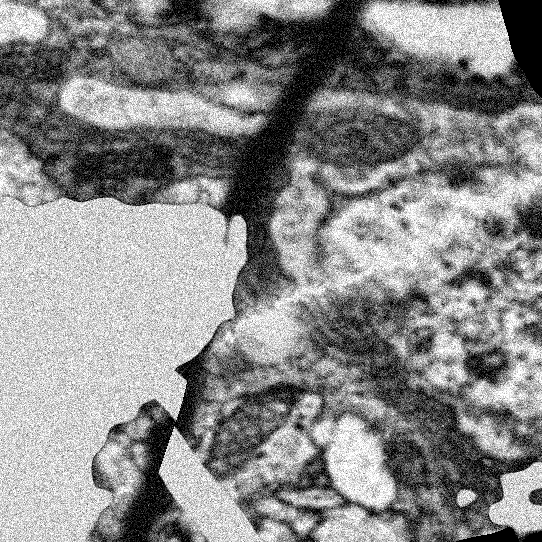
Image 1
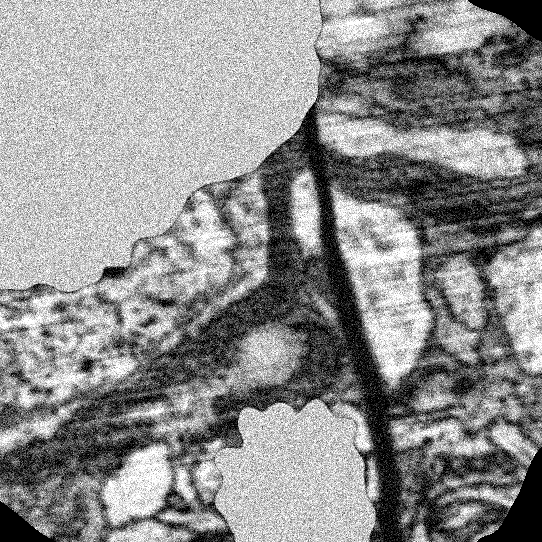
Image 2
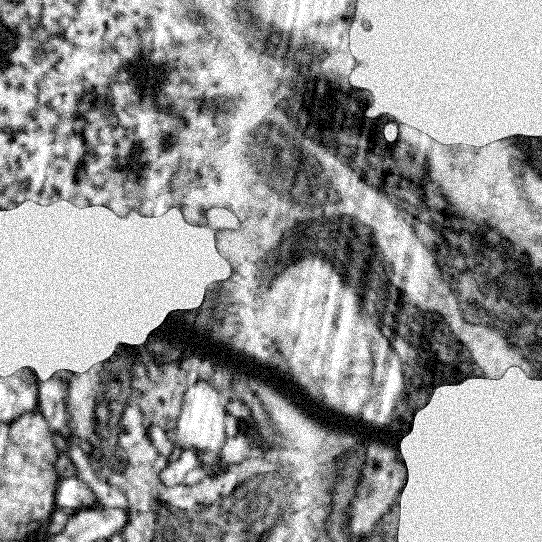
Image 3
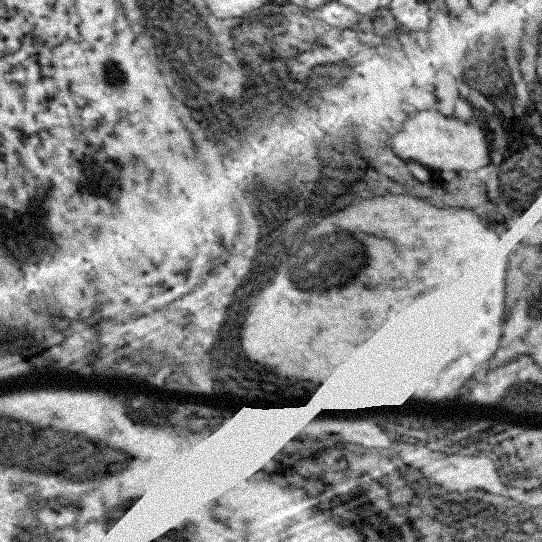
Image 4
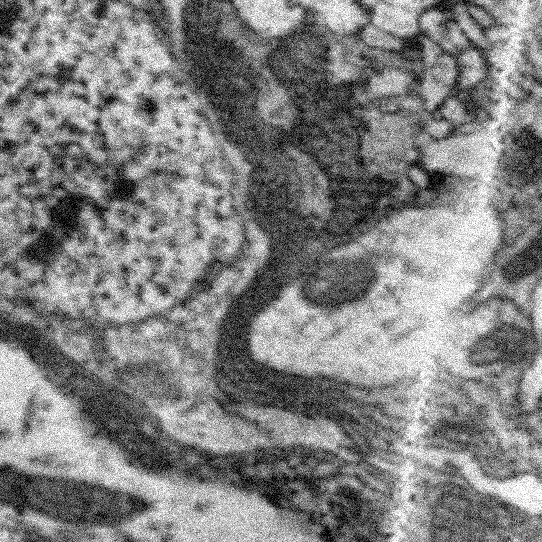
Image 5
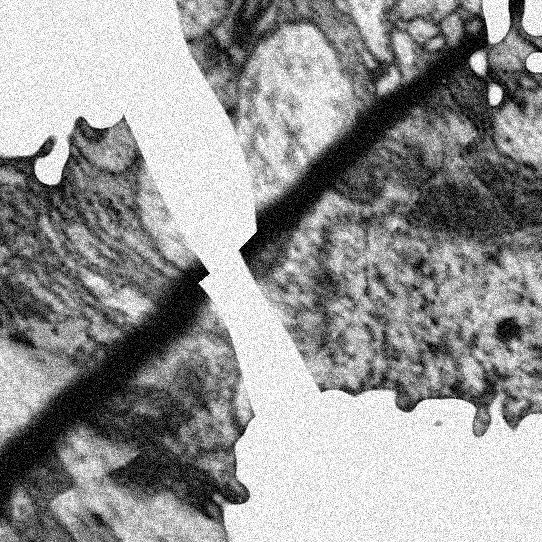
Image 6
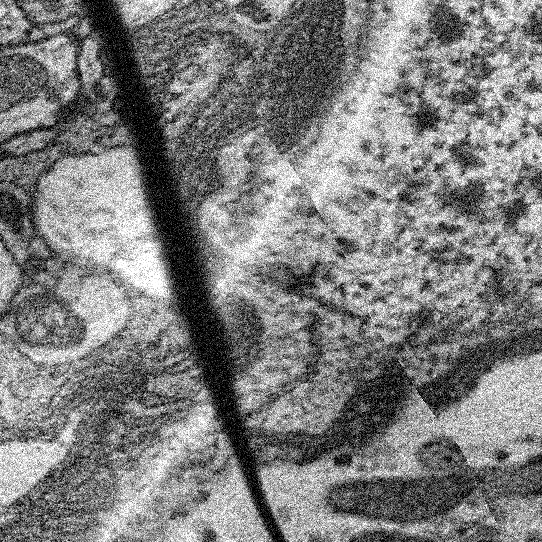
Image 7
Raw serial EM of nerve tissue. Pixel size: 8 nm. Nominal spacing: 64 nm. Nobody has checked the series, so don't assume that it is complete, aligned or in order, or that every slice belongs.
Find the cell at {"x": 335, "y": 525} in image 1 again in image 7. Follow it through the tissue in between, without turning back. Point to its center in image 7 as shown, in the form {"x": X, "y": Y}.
{"x": 139, "y": 0}

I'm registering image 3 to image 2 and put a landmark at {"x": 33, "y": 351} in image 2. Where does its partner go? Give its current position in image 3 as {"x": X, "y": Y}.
{"x": 26, "y": 181}

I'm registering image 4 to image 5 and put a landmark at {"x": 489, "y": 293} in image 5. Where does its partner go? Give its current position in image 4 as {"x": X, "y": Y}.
{"x": 514, "y": 340}

